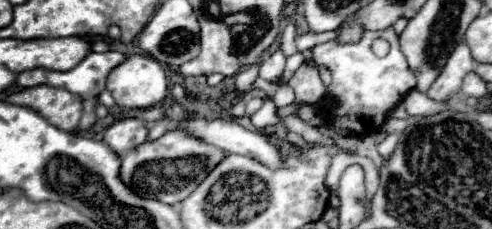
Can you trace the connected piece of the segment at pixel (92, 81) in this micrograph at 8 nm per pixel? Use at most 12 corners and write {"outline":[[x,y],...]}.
{"outline":[[116,51],[88,53],[70,71],[32,69],[20,87],[52,85],[84,99],[80,129],[94,125],[98,93],[126,59]]}

